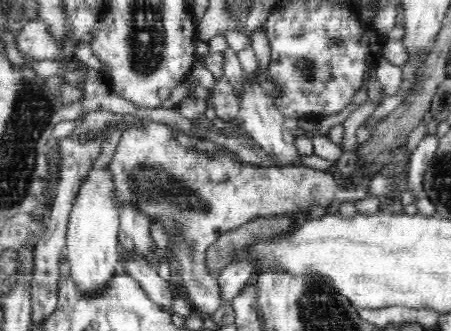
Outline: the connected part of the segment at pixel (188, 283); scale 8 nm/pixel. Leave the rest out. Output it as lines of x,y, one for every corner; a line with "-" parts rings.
154,121
148,123
142,131
128,129
122,135
112,157
109,172
113,174
113,197
118,203
118,209
124,204
134,204
148,216
148,219
160,219
160,223
164,223
168,235
176,243
172,251
174,251
174,261
178,263
178,275
182,277
182,285
190,295
193,309
197,309
204,315
211,315
224,305
220,284
216,277
207,272
205,266
206,251
219,239
220,231
239,228
240,225
247,224
258,217
285,215
294,211
308,213
312,207
328,207
332,203
336,205
344,201
366,199
370,196
369,184
371,183
371,177
364,176
357,180
354,187
344,189
337,184
330,171
317,171
303,165
286,169
276,166
260,169
250,163
238,165
224,155
216,155
208,159
208,154
204,152
182,148
172,139
172,129
168,125
154,123

